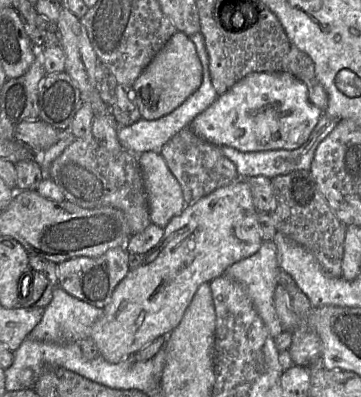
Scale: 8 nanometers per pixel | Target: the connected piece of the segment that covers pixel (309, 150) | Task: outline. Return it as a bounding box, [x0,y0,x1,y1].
[220,114,339,179]

